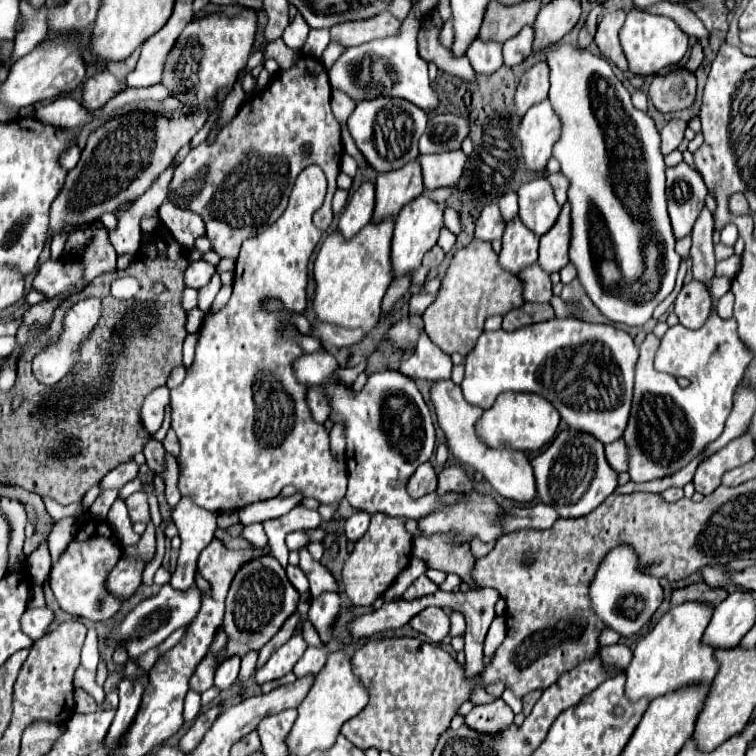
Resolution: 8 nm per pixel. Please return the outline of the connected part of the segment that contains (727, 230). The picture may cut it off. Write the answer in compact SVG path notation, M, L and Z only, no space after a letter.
M728 223L728 225L722 229L722 233L720 233L720 243L732 247L732 245L736 243L736 239L738 239L738 229L736 229L732 223Z

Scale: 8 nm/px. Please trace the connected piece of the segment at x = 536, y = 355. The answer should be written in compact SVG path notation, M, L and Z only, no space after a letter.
M554 317L550 321L524 325L516 331L484 331L474 351L466 357L462 391L468 403L482 409L488 409L504 391L542 395L556 407L566 425L590 433L602 443L612 443L614 439L622 437L624 425L628 421L636 359L638 349L634 347L632 337L626 331L606 323L586 323L576 317Z

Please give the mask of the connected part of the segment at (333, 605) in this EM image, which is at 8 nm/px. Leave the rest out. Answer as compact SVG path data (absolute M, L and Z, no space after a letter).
M330 591L320 593L316 599L312 599L308 619L312 621L312 625L316 627L316 631L320 633L320 639L324 643L330 641L330 625L334 623L340 605L342 605L342 601L340 601L338 593L330 593Z

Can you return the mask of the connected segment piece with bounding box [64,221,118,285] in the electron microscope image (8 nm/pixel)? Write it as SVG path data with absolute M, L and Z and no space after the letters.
M100 221L92 223L84 231L70 233L64 251L80 257L80 263L84 267L82 281L86 285L100 273L116 269L118 255L112 249L112 243L108 241L108 229Z

